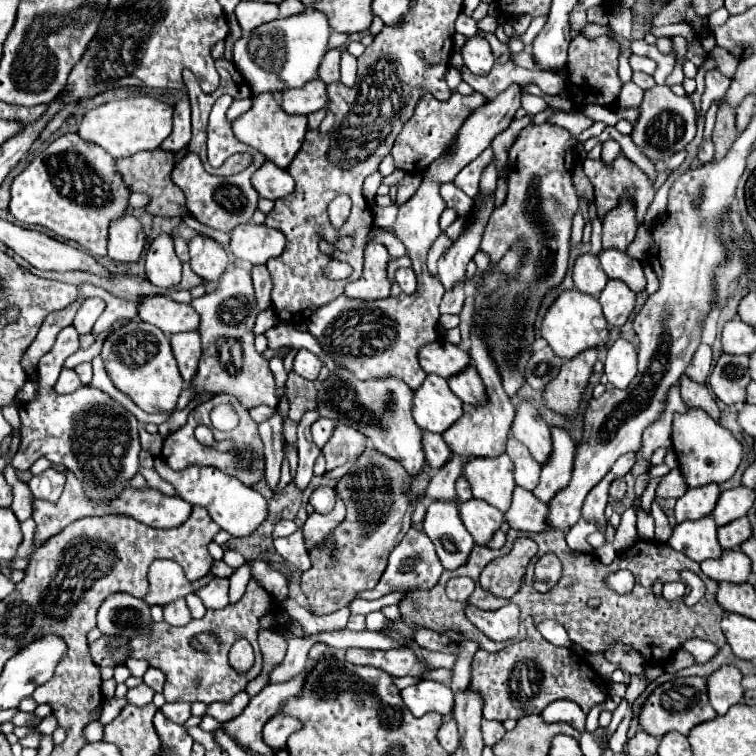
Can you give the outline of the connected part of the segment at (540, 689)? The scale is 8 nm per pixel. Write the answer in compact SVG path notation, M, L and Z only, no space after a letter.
M529 627L527 639L507 645L497 653L479 649L471 663L471 683L467 687L483 699L483 717L505 721L521 719L529 713L541 713L551 701L575 701L585 713L595 705L603 705L609 697L609 685L587 661L567 647L551 645L535 627Z

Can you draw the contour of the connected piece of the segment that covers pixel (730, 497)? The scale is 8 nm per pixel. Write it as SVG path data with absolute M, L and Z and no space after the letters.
M749 487L723 491L713 509L713 519L717 525L727 525L729 521L735 521L735 517L743 517L753 503L755 503L755 491Z

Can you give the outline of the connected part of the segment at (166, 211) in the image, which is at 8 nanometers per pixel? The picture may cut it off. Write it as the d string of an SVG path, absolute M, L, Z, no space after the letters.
M155 149L155 151L145 151L145 153L135 153L133 157L127 159L117 159L117 171L121 173L131 173L127 175L125 183L131 191L139 191L149 195L149 203L145 205L145 211L151 215L161 215L161 217L185 217L187 215L187 205L185 205L185 195L183 191L171 181L171 171L175 167L175 153L165 151L165 149Z

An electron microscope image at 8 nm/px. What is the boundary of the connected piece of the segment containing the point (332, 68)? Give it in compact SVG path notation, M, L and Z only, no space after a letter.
M331 49L331 51L325 55L325 61L321 63L321 75L319 75L319 79L321 79L325 85L339 81L339 55L341 55L341 51Z

